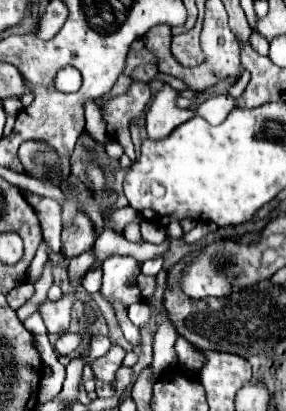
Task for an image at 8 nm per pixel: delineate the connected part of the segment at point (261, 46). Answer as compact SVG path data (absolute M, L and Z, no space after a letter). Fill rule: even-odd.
M253 32L253 34L251 34L251 38L249 38L249 44L251 44L251 48L253 48L255 52L259 52L259 54L267 56L267 50L269 50L269 42L267 42L267 38L265 38L265 36L261 36L261 34Z

